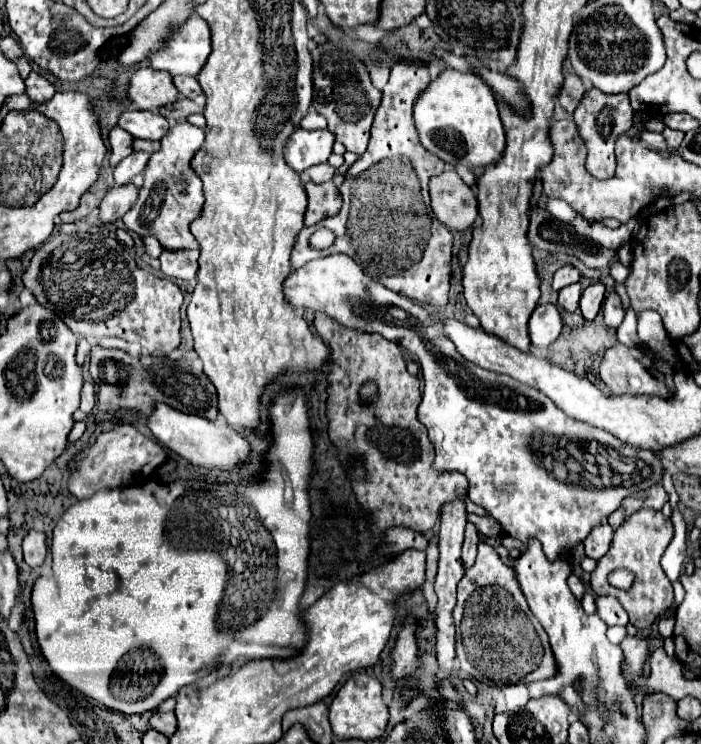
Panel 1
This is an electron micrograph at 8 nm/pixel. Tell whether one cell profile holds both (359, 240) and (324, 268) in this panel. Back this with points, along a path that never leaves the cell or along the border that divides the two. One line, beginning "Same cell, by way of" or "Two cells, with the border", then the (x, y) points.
Two cells, with the border (293, 271), (299, 270), (312, 260), (344, 253), (353, 258), (368, 276), (371, 276), (376, 282), (380, 282), (382, 286), (387, 286), (388, 288)

